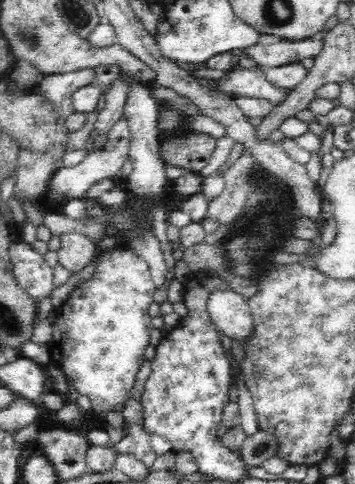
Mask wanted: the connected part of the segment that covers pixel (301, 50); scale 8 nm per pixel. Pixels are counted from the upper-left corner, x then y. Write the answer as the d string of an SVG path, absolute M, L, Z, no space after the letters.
M312 38L301 39L297 42L283 42L264 44L257 42L242 51L251 57L261 69L277 68L289 63L299 62L306 58L315 58L321 51L322 40Z

